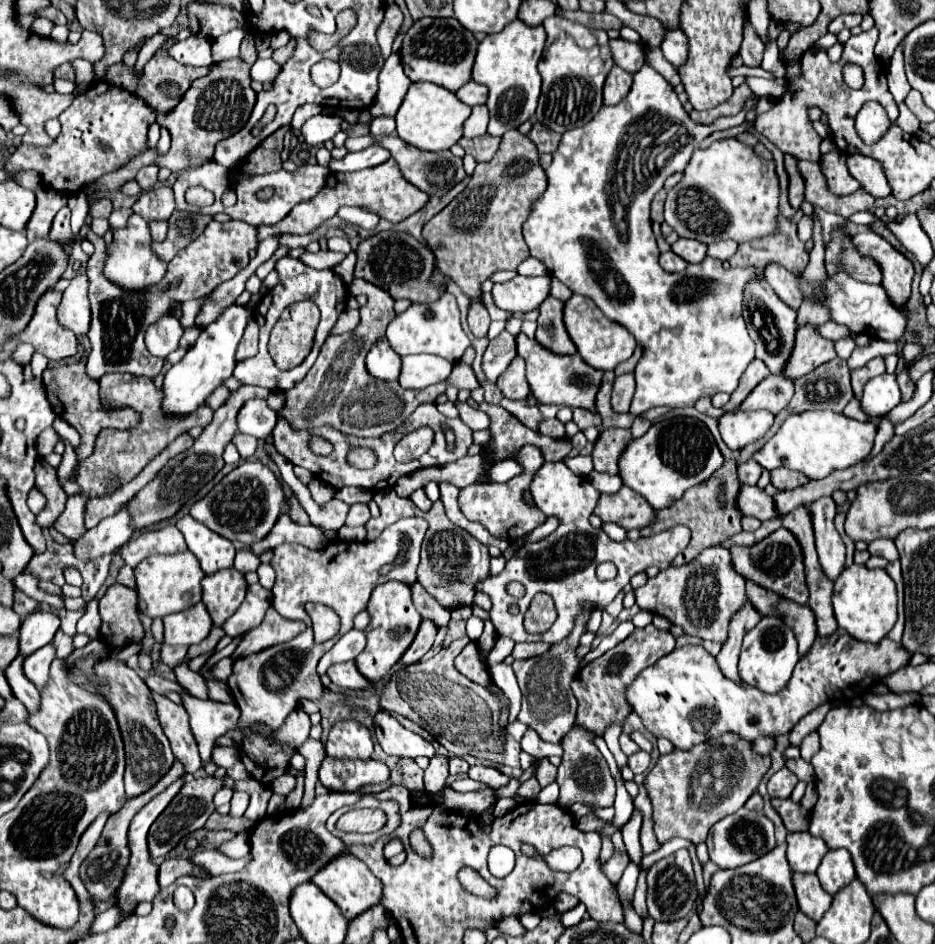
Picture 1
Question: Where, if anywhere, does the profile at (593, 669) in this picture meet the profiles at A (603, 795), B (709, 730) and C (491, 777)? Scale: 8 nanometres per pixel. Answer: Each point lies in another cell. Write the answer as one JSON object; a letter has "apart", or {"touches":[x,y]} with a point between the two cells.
{"A":{"touches":[586,728]},"B":{"touches":[638,674]},"C":"apart"}

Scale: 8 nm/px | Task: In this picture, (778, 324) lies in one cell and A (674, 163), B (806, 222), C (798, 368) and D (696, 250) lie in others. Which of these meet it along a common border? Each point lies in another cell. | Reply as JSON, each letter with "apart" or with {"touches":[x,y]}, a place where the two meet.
{"A":{"touches":[744,318]},"B":"apart","C":{"touches":[792,352]},"D":"apart"}

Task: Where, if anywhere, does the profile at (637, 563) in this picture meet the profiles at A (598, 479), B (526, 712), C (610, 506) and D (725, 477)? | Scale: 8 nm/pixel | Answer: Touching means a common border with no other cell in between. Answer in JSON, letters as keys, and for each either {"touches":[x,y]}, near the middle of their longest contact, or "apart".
{"A":{"touches":[593,485]},"B":{"touches":[572,628]},"C":{"touches":[595,503]},"D":{"touches":[668,529]}}

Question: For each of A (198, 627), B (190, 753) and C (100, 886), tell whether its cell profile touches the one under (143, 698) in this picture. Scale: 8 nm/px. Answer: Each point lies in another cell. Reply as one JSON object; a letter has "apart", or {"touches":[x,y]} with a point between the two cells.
{"A":"apart","B":{"touches":[162,727]},"C":{"touches":[155,783]}}

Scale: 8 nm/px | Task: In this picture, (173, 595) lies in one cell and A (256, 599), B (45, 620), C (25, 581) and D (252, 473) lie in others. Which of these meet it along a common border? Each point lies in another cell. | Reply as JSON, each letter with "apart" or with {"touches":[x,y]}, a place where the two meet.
{"A":"apart","B":"apart","C":"apart","D":"apart"}

